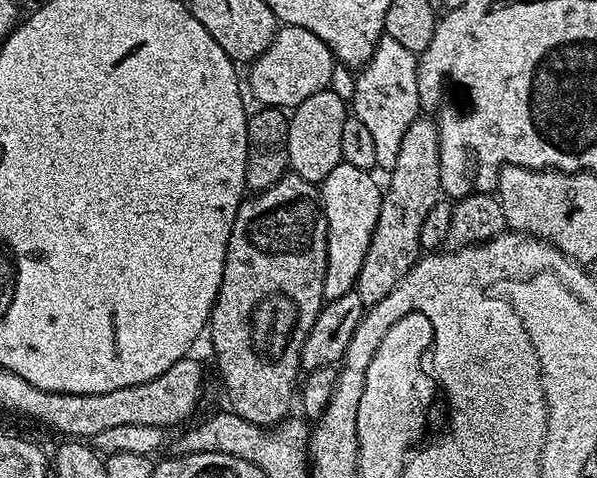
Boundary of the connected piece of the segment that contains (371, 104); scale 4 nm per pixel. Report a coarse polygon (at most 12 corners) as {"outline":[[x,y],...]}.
{"outline":[[385,33],[359,70],[353,116],[394,167],[421,112],[417,54]]}

